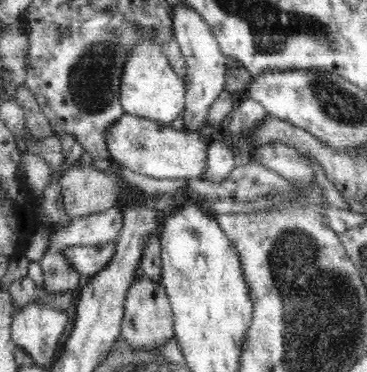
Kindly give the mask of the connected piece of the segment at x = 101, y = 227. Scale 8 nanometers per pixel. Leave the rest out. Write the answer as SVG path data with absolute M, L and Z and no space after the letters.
M116 204L100 214L78 217L69 225L52 230L48 234L49 248L60 253L66 246L102 246L118 239L122 227L122 204Z

